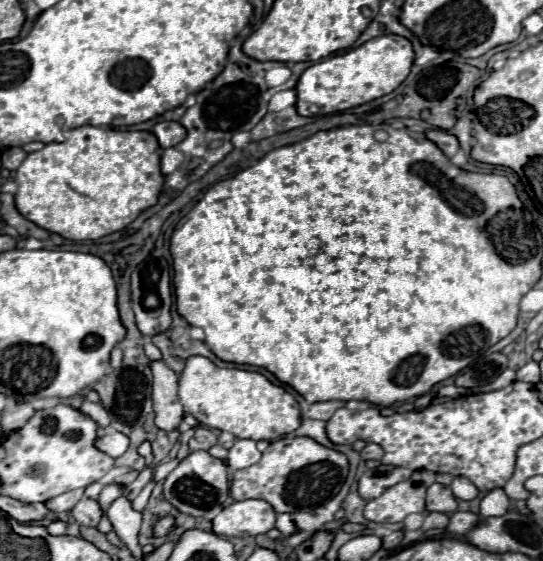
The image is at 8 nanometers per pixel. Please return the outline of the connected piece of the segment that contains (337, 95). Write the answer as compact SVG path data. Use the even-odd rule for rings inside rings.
M384 34L372 38L358 48L350 48L338 56L326 58L306 68L296 86L298 94L296 110L302 116L314 116L314 114L326 116L376 100L384 94L390 94L406 80L412 62L414 62L414 50L410 40L396 34Z

